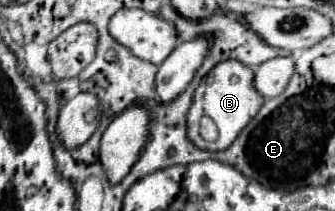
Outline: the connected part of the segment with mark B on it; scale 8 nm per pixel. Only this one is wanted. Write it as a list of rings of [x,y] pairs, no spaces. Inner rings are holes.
[[[224,60],[220,64],[216,64],[200,82],[200,86],[194,92],[192,98],[192,106],[188,112],[188,138],[202,150],[226,150],[236,136],[246,128],[246,124],[258,114],[264,98],[258,94],[258,90],[254,88],[254,70],[238,60]],[[202,116],[210,116],[220,134],[216,142],[206,142],[200,138],[198,128],[200,128],[200,118]]]

